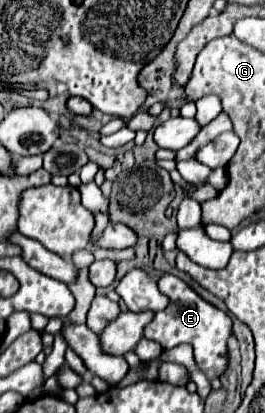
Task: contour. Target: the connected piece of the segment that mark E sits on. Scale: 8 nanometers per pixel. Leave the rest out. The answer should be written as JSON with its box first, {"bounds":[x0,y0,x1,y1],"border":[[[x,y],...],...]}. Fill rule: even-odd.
{"bounds":[144,273,232,375],"border":[[[168,273],[168,275],[162,277],[162,291],[168,293],[172,303],[164,311],[156,313],[152,323],[146,327],[144,335],[152,341],[158,341],[164,349],[172,349],[180,343],[192,343],[194,357],[196,357],[196,363],[200,365],[200,369],[202,371],[214,369],[216,375],[220,375],[228,365],[228,361],[226,361],[226,341],[232,335],[230,317],[224,311],[220,311],[216,305],[202,299],[186,281],[182,281],[176,275]]]}

